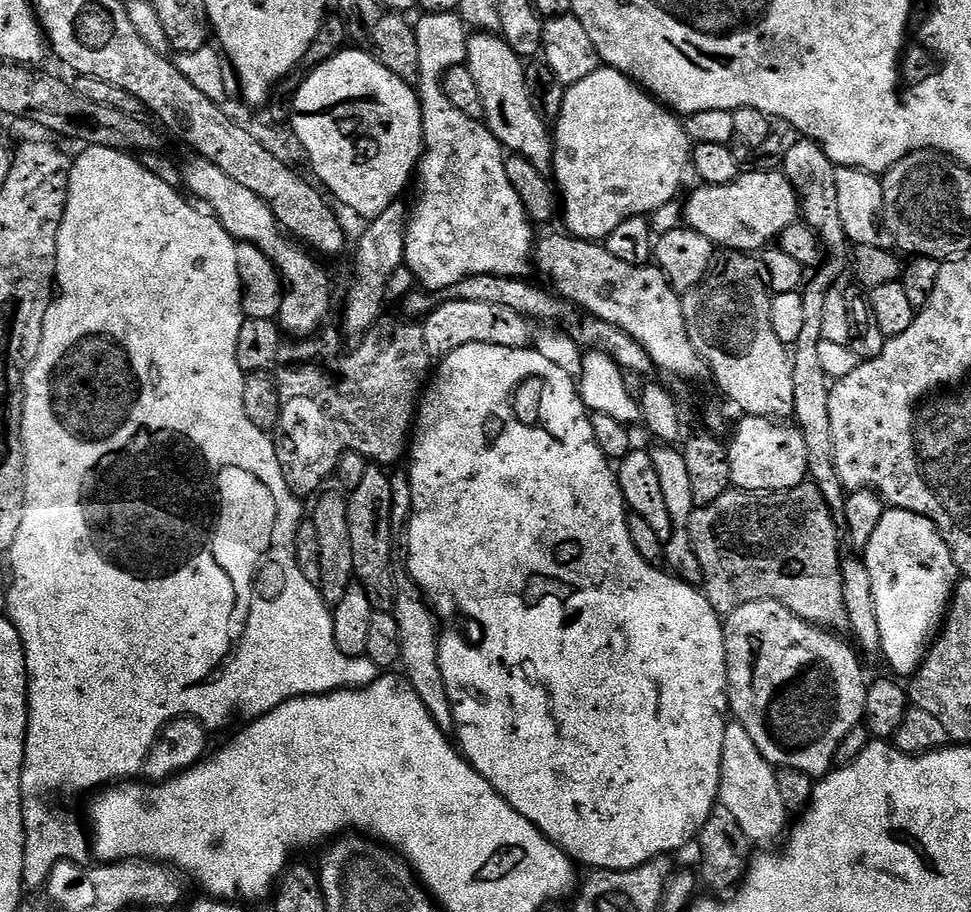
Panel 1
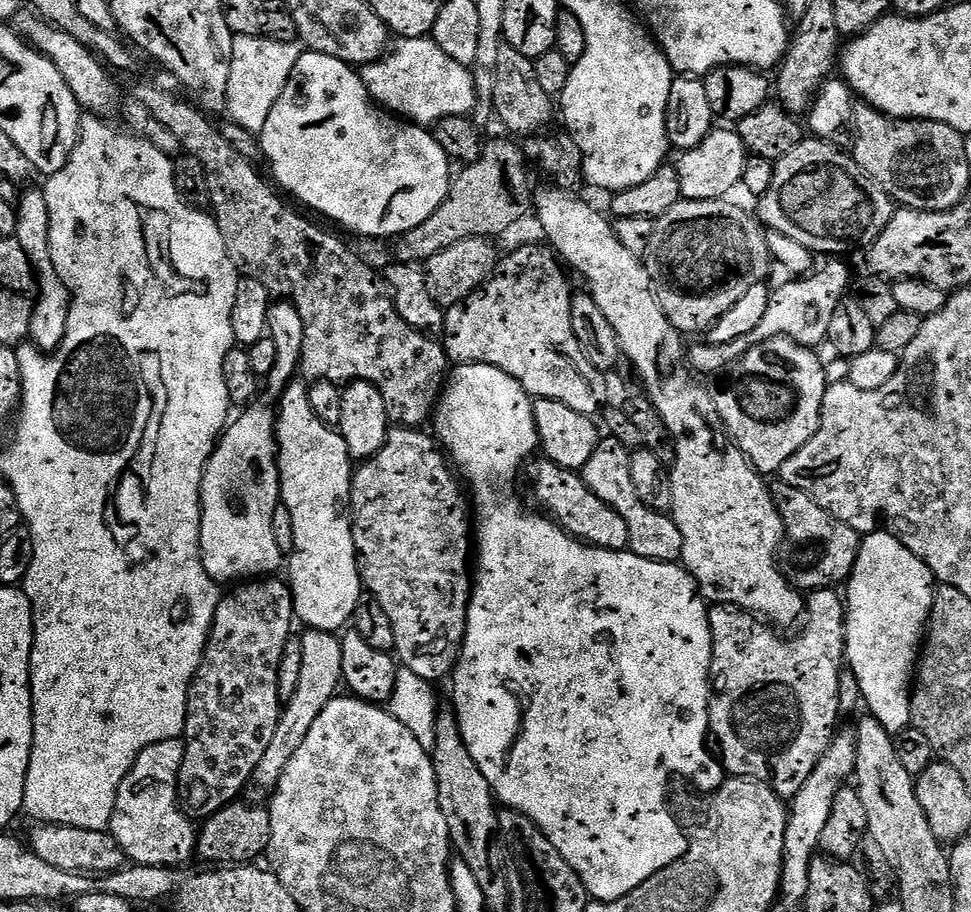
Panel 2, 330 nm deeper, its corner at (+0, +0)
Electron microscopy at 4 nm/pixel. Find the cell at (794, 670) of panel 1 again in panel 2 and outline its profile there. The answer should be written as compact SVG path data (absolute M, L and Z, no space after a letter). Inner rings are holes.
M835 587L821 588L813 591L806 600L806 621L808 620L808 633L801 640L780 640L780 636L775 627L769 626L758 615L753 615L747 611L741 611L731 606L716 606L708 613L710 622L710 634L712 635L712 674L710 683L712 686L712 695L708 702L708 727L711 735L720 743L719 755L722 757L722 763L725 773L729 777L745 776L751 780L757 780L763 784L769 784L781 798L791 798L806 786L806 778L814 774L814 766L818 766L820 759L826 754L826 750L832 744L832 737L838 731L836 723L842 719L840 710L840 699L838 698L838 682L841 672L846 668L846 657L844 654L844 622L846 619L846 600L843 595L840 596Z

